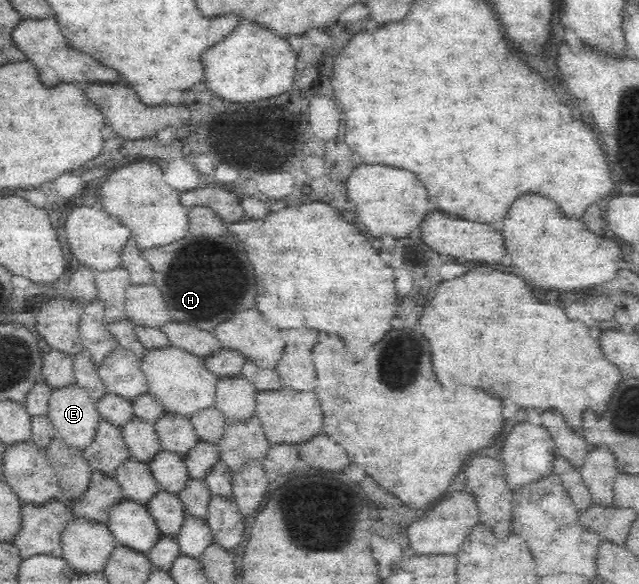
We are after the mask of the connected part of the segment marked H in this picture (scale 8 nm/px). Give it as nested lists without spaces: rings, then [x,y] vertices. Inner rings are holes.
[[[189,207],[186,218],[188,230],[180,240],[139,253],[152,270],[149,282],[160,290],[171,318],[210,331],[232,314],[254,306],[254,272],[240,242],[209,207]]]

